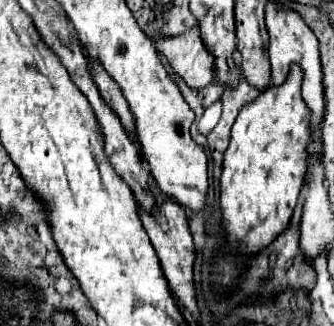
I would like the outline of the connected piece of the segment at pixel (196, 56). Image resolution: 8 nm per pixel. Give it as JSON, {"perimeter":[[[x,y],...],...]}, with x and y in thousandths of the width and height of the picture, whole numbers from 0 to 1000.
{"perimeter":[[[596,83],[554,95],[554,107],[470,126],[470,156],[506,181],[566,267],[614,267],[644,236],[644,181],[614,144]]]}

